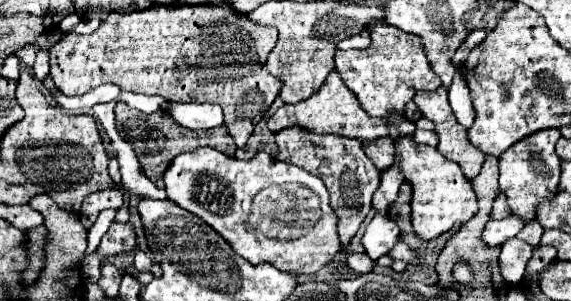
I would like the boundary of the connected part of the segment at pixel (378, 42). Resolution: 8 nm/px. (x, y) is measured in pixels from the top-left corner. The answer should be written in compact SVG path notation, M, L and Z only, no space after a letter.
M373 22L373 26L369 26L369 34L369 48L336 52L336 71L369 116L405 116L405 106L413 100L415 92L437 90L441 86L441 78L431 70L423 50L423 40L415 34L405 34L387 22Z

